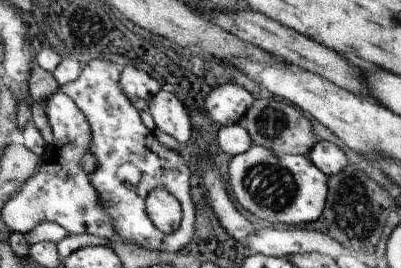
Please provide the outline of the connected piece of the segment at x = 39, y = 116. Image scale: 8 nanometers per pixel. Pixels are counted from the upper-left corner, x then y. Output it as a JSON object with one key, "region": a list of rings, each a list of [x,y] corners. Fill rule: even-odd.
{"region":[[[35,66],[35,73],[30,77],[29,89],[32,98],[31,123],[41,131],[42,138],[50,145],[53,142],[53,129],[49,125],[45,106],[50,95],[60,90],[57,79],[39,66]]]}

